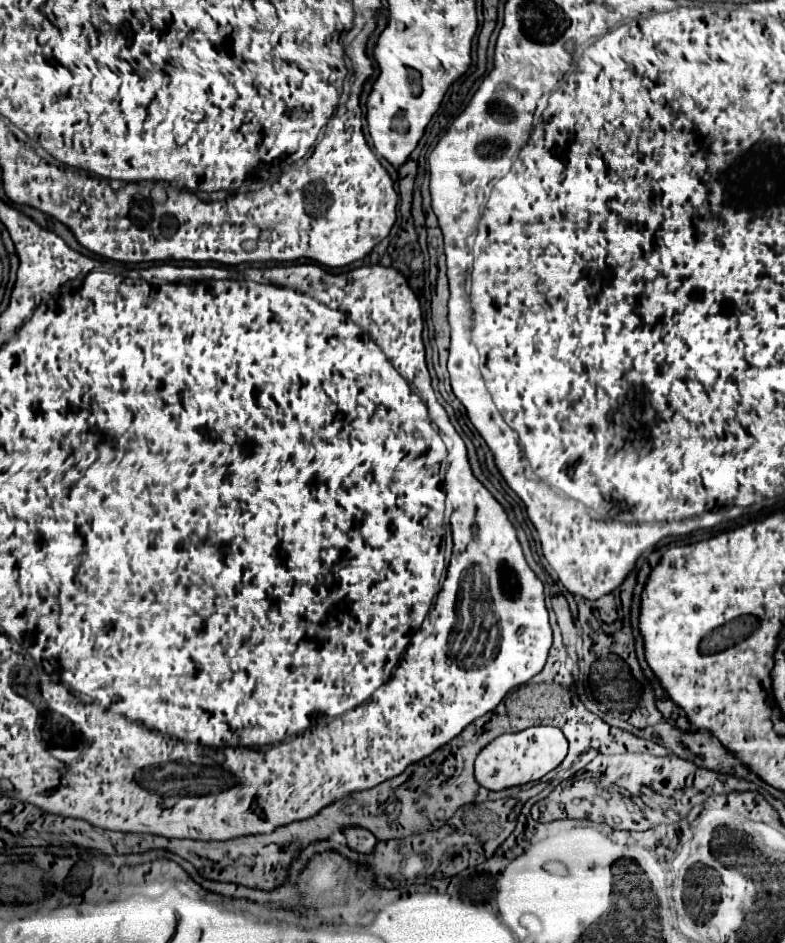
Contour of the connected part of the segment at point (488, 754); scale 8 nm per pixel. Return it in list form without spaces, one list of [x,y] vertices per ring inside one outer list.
[[[537,725],[527,727],[517,733],[503,733],[493,739],[475,759],[475,779],[479,785],[491,791],[501,791],[505,787],[523,785],[529,781],[539,781],[543,775],[553,771],[567,755],[567,739],[557,727]]]

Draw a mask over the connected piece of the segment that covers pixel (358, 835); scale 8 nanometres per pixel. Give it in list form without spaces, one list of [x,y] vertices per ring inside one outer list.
[[[345,827],[343,833],[347,839],[347,845],[361,853],[369,853],[373,849],[373,845],[377,843],[375,835],[371,831],[367,831],[365,827]]]

